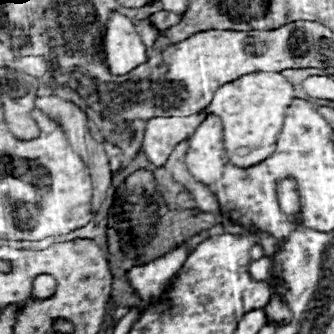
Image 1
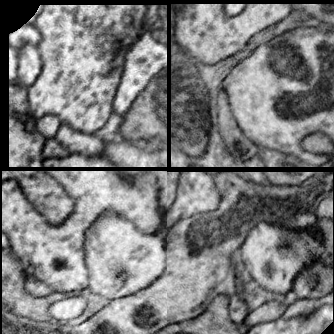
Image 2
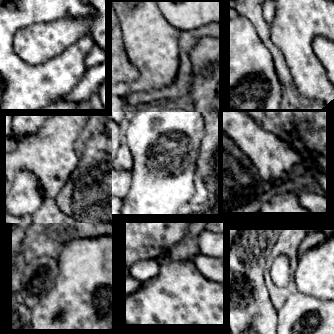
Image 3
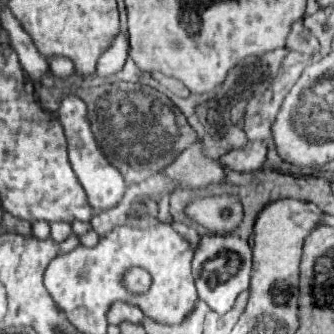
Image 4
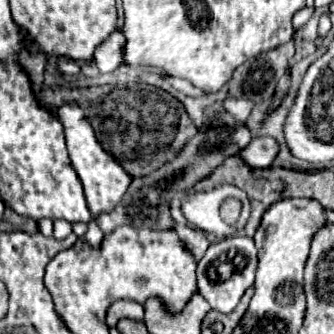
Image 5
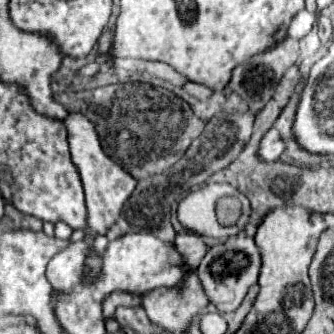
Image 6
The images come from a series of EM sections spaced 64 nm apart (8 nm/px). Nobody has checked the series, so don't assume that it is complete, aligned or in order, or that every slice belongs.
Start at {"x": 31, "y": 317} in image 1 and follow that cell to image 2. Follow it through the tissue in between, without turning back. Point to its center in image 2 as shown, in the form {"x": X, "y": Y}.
{"x": 211, "y": 36}

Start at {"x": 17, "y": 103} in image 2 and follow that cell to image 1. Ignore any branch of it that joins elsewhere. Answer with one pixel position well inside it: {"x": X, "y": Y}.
{"x": 278, "y": 311}

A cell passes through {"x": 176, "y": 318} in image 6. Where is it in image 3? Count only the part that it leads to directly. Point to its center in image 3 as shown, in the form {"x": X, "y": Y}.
{"x": 315, "y": 237}

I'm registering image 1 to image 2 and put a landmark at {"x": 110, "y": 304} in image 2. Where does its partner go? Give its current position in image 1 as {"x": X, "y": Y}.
{"x": 279, "y": 67}

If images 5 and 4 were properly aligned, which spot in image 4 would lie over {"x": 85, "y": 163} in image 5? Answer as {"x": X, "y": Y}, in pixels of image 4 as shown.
{"x": 86, "y": 167}

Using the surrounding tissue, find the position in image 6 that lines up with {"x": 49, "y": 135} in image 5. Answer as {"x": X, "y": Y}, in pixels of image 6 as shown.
{"x": 51, "y": 137}

